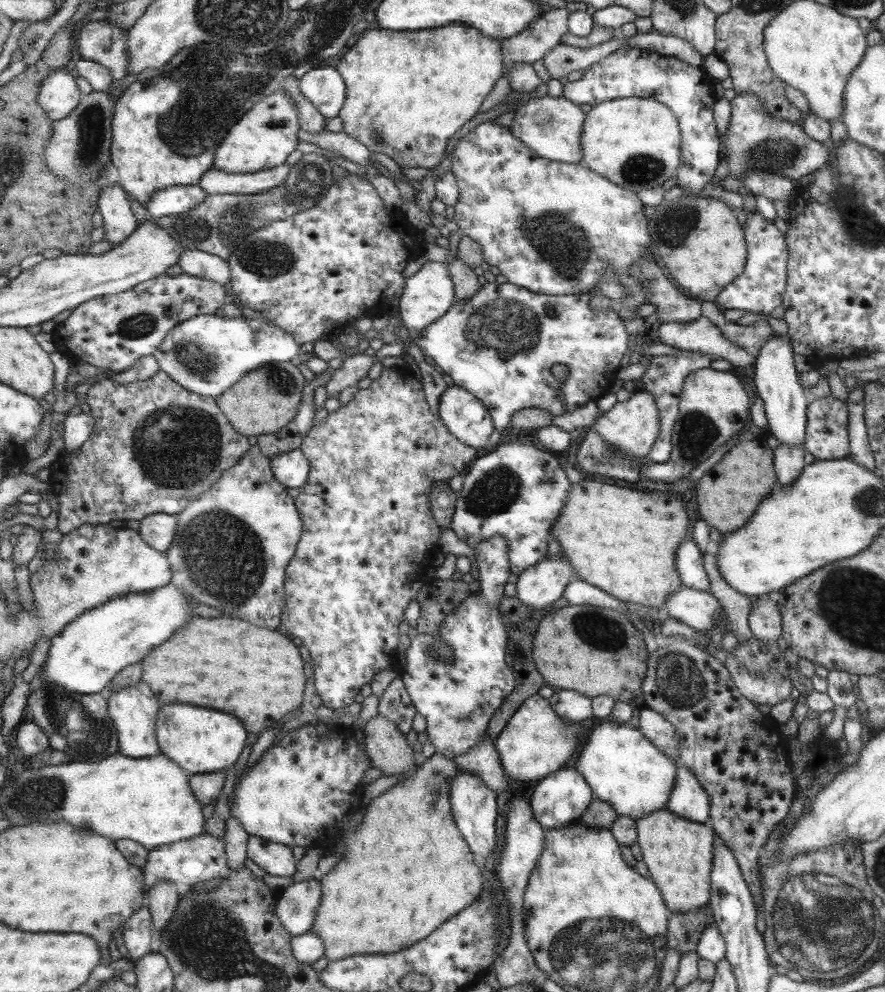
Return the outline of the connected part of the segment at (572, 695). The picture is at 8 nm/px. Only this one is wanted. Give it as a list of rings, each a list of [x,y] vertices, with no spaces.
[[[554,689],[549,692],[545,690],[548,703],[557,716],[564,717],[567,721],[581,722],[592,716],[592,699],[583,693],[575,692],[573,689]]]

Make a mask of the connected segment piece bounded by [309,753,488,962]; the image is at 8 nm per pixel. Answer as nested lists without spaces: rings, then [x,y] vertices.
[[[433,753],[415,769],[415,774],[393,784],[392,787],[387,789],[384,793],[377,795],[377,797],[373,797],[365,808],[365,814],[356,831],[353,833],[350,831],[345,835],[343,840],[339,840],[343,858],[329,870],[329,873],[322,877],[317,877],[322,887],[321,900],[320,906],[317,908],[314,923],[312,924],[311,930],[309,930],[322,942],[322,956],[326,958],[328,962],[351,955],[393,953],[409,948],[416,942],[431,935],[445,920],[451,919],[453,915],[464,911],[464,909],[468,908],[469,904],[473,903],[473,901],[478,898],[478,895],[481,894],[481,884],[483,884],[483,880],[487,879],[488,875],[484,867],[478,863],[478,859],[473,856],[468,845],[464,842],[464,838],[461,837],[460,830],[456,828],[454,823],[451,808],[449,808],[448,789],[449,786],[451,786],[451,782],[455,780],[457,771],[459,771],[459,766],[457,766],[455,761],[451,758],[439,753]]]

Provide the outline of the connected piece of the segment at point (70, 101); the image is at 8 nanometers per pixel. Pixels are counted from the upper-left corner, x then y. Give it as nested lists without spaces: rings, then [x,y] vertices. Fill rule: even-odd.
[[[67,69],[53,72],[40,88],[39,101],[54,121],[67,118],[84,97],[77,80]]]

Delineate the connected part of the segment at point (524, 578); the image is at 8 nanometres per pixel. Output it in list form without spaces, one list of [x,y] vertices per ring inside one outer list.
[[[562,554],[546,556],[515,576],[515,598],[533,610],[547,608],[559,600],[574,576],[571,564],[561,556]]]

